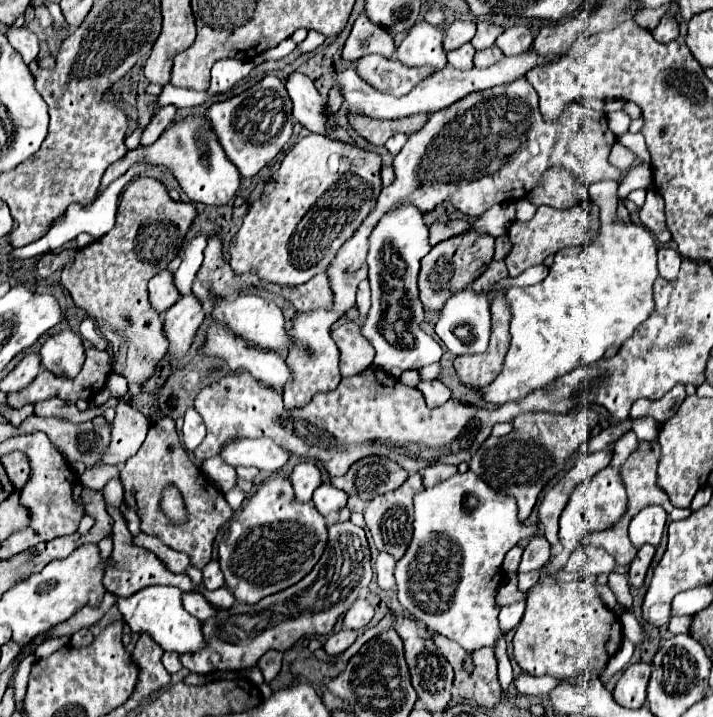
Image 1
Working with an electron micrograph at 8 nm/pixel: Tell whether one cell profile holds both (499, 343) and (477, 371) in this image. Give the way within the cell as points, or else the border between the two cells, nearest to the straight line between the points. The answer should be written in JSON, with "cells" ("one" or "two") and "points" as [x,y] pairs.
{"cells":"one","points":[[497,358],[476,364]]}

